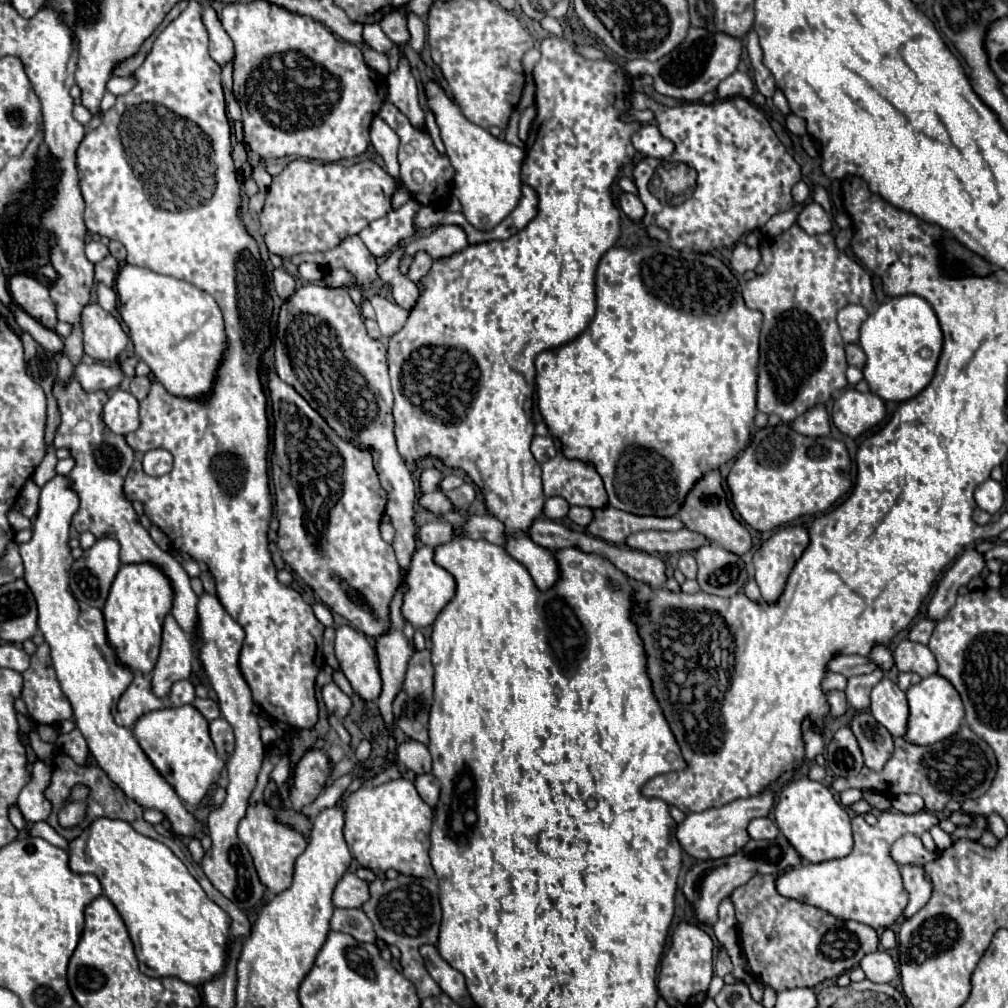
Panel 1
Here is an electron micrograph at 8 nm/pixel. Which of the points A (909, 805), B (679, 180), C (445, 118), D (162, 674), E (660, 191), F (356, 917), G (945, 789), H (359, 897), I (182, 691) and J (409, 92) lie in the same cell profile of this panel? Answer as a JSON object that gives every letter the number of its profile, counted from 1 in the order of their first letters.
{"A":1,"B":2,"C":3,"D":4,"E":2,"F":5,"G":6,"H":7,"I":8,"J":9}

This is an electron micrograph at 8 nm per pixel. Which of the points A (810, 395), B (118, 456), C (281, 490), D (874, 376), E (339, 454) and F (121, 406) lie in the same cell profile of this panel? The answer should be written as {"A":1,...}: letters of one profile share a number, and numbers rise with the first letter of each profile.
{"A":1,"B":2,"C":3,"D":4,"E":3,"F":5}

